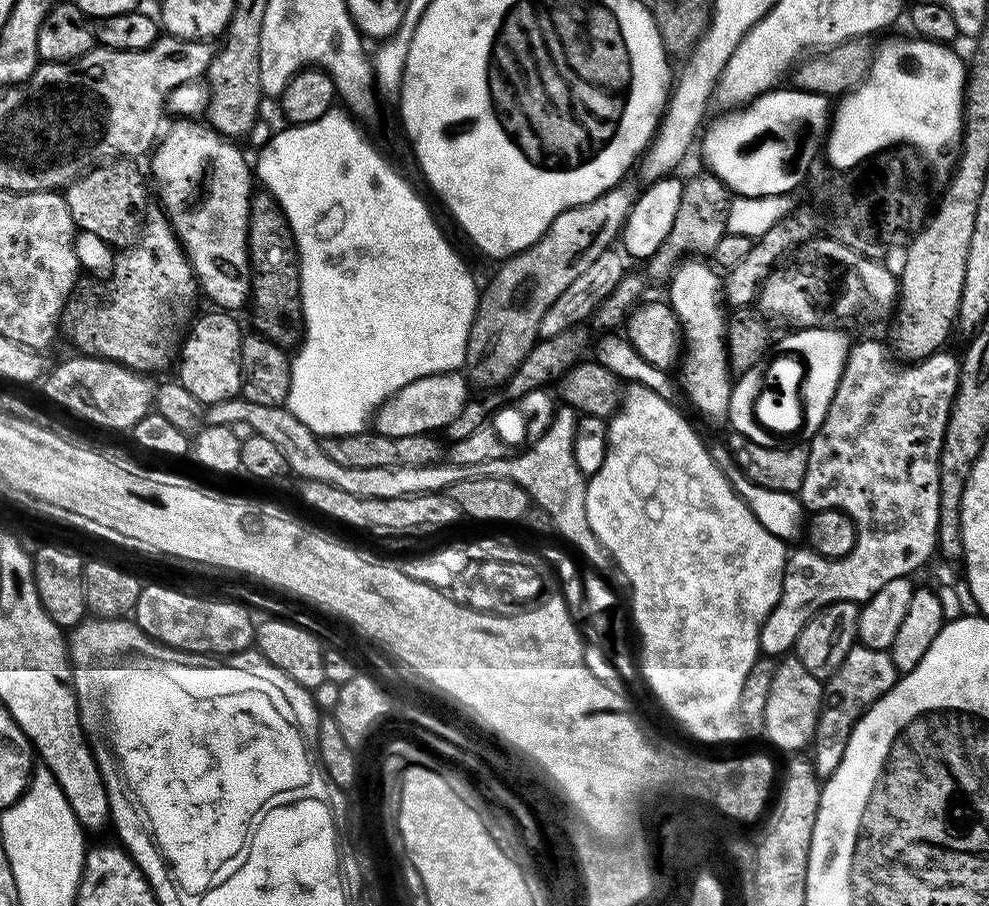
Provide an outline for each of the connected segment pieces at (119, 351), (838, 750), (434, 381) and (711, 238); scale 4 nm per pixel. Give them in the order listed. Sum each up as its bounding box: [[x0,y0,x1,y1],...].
[[68,219,198,374],[810,642,898,781],[374,371,470,437],[646,171,730,281]]

